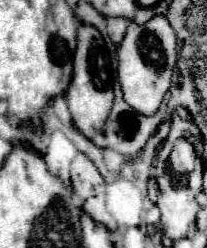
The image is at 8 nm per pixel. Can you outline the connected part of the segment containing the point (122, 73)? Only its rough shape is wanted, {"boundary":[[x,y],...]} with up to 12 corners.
{"boundary":[[167,18],[129,22],[117,50],[127,104],[159,110],[177,62]]}

